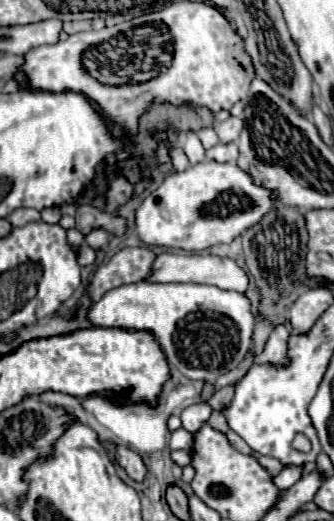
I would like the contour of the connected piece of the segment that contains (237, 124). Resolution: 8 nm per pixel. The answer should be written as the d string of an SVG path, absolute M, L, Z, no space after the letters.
M229 116L225 122L215 124L215 132L221 142L233 142L239 138L239 132L243 130L243 118Z

